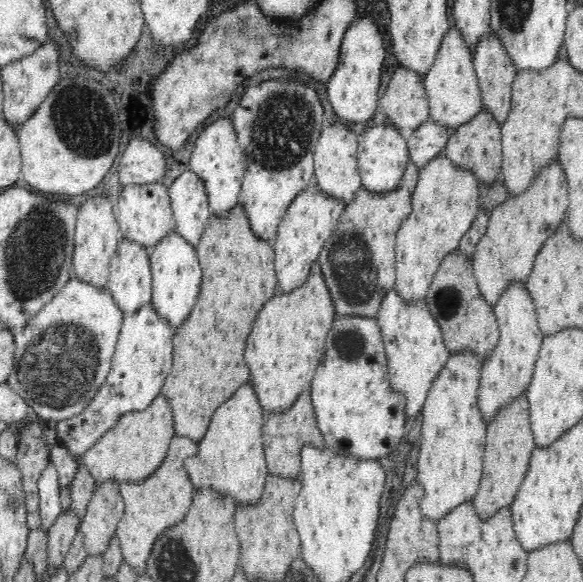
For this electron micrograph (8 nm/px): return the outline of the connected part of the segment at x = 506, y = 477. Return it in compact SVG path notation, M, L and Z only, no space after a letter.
M526 393L514 404L506 406L494 416L487 425L485 452L482 464L482 478L475 498L472 500L477 514L482 520L492 518L504 506L511 506L518 488L528 472L530 458L535 448L533 432L530 426L529 402Z

